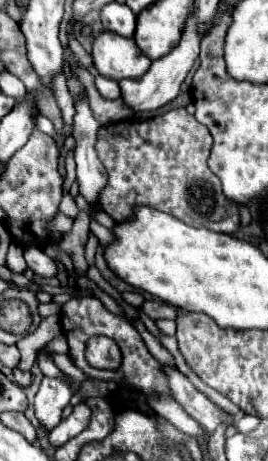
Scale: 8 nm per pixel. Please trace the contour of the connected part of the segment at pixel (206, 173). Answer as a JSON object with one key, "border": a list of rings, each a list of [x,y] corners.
{"border":[[[184,108],[170,110],[144,122],[114,122],[98,130],[98,158],[108,172],[108,184],[100,194],[100,208],[116,224],[134,218],[134,210],[150,206],[176,216],[190,226],[204,226],[214,232],[234,234],[240,230],[238,206],[232,204],[220,186],[218,176],[208,168],[212,136]]]}

